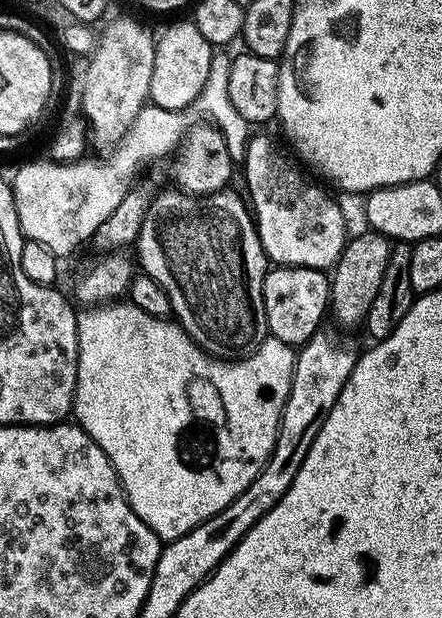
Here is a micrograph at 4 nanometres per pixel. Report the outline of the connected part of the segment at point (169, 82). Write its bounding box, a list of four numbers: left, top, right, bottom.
[151,19,215,111]

